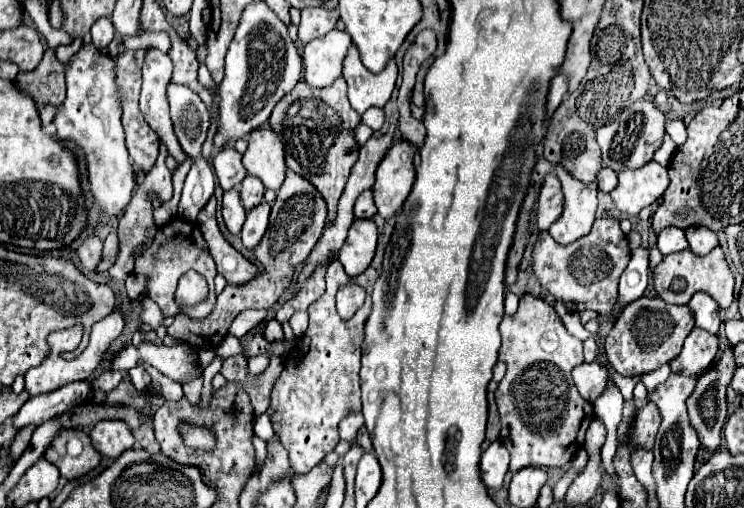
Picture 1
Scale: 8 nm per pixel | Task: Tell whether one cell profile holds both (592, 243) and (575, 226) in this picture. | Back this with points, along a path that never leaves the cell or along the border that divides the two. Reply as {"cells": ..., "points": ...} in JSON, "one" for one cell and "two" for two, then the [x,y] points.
{"cells":"two","points":[[549,231],[555,242],[569,245],[576,242],[579,238],[586,236],[592,230],[596,219]]}

